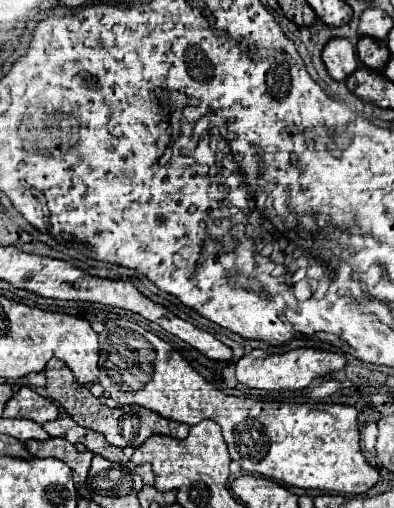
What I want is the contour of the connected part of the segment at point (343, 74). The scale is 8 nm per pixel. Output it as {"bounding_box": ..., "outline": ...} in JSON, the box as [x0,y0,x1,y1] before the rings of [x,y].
{"bounding_box":[322,38,358,82],"outline":[[[332,38],[322,50],[322,60],[328,68],[328,74],[338,82],[346,80],[348,74],[358,68],[356,48],[348,38]]]}

